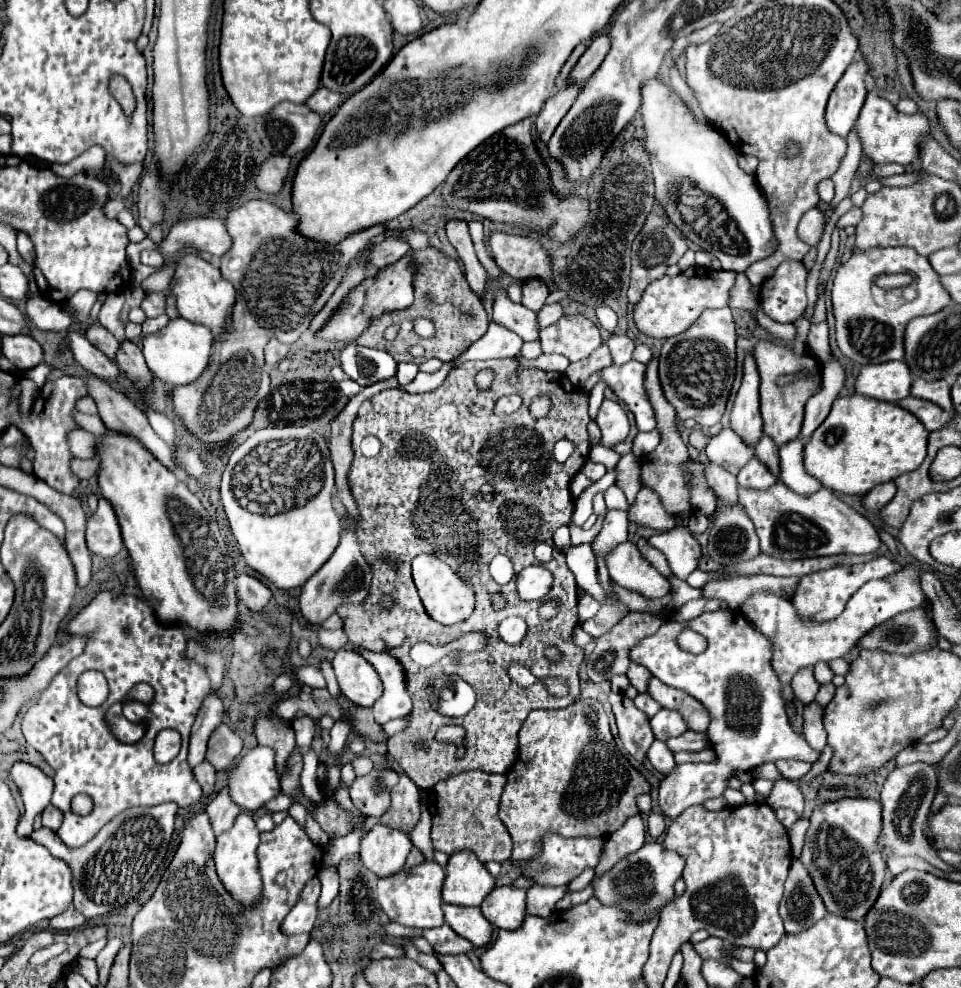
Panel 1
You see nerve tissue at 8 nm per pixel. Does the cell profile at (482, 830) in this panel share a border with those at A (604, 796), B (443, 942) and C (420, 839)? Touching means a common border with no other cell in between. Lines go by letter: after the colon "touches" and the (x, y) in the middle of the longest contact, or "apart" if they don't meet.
A: touches (501, 819)
B: apart
C: touches (430, 827)

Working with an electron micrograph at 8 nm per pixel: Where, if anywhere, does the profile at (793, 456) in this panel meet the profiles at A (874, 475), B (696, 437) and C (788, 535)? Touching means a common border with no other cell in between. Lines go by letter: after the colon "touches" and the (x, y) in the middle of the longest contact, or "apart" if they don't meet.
A: touches (807, 471)
B: apart
C: touches (796, 492)

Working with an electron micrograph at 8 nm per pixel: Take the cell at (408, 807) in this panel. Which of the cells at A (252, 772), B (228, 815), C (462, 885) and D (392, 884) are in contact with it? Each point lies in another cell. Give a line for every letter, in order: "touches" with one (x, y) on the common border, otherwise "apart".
A: apart
B: apart
C: apart
D: apart

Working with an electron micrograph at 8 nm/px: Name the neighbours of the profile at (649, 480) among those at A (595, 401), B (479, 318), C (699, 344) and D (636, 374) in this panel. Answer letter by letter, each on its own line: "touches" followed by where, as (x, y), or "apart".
A: apart
B: apart
C: touches (663, 393)
D: touches (649, 397)

